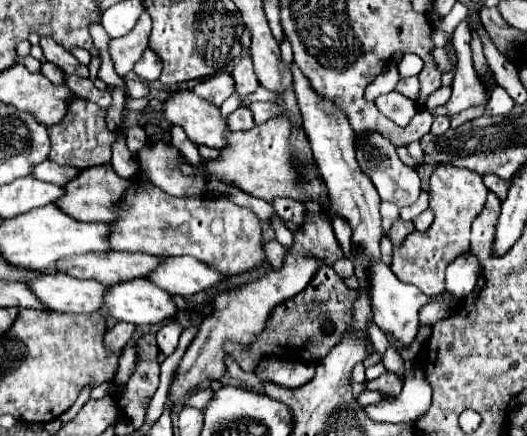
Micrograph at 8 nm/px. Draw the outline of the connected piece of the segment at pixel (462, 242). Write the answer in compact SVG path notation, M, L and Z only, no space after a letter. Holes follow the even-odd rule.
M437 165L433 175L431 175L431 187L429 187L429 195L431 195L431 201L429 201L429 207L433 209L434 220L425 233L411 233L407 235L407 239L393 249L393 265L391 265L391 271L401 279L401 281L407 281L415 287L419 287L423 293L431 295L435 293L435 285L441 287L441 293L443 293L443 287L445 287L445 269L449 265L449 261L453 261L453 257L465 253L465 249L469 249L469 231L471 231L471 223L473 219L481 213L483 205L485 205L485 199L487 199L487 187L483 185L481 181L481 175L473 173L466 168L457 168L453 165ZM421 253L435 253L435 263L443 265L441 269L441 283L437 283L437 275L435 273L423 273L421 275Z

